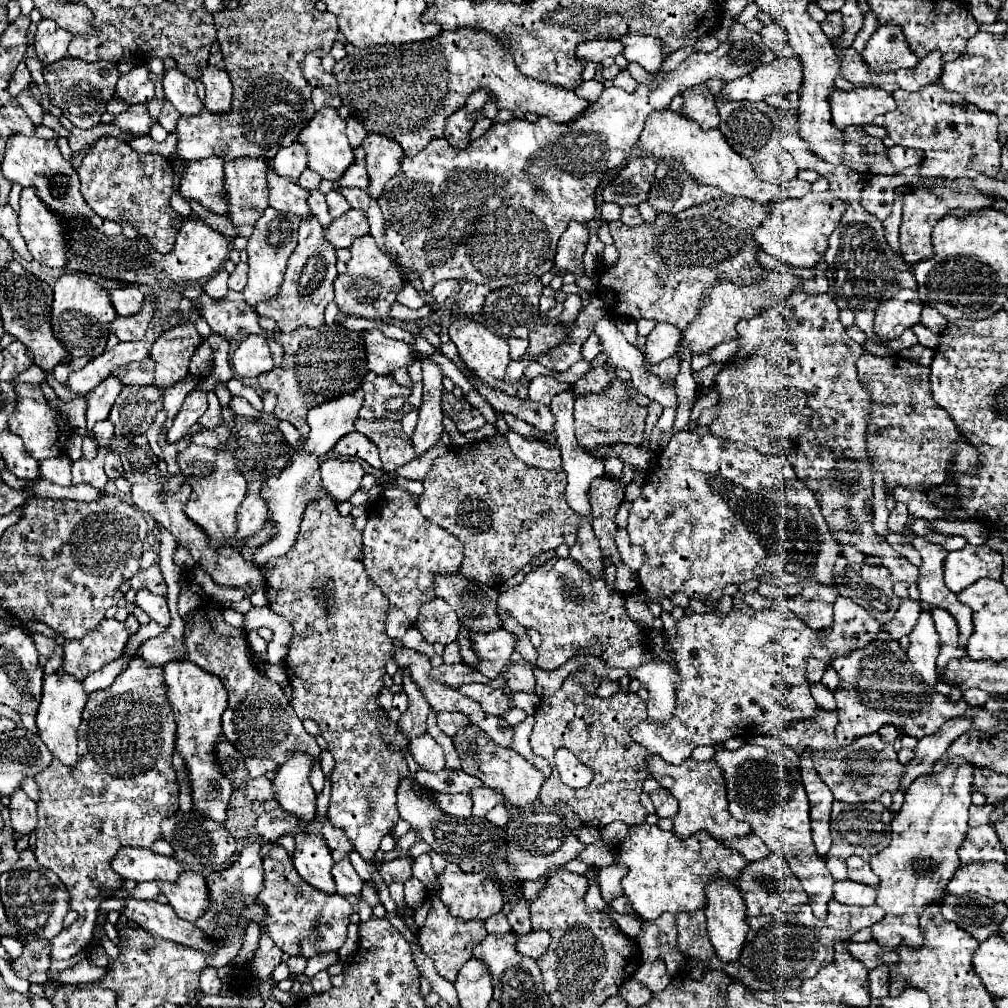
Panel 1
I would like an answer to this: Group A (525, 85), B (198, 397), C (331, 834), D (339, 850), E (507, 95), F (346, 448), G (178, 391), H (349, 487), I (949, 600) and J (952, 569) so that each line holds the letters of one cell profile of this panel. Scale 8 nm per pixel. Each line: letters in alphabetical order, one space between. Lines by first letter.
A E
B
C D
F
G
H
I
J

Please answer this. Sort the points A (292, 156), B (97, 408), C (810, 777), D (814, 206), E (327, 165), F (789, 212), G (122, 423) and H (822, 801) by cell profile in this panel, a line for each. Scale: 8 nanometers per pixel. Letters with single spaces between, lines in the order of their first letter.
A
B
C H
D F
E
G

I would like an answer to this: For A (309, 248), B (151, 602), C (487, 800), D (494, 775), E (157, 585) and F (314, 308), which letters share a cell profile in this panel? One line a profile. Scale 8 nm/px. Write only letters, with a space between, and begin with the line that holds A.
A F
B
C
D
E

